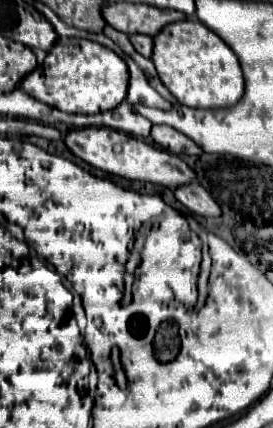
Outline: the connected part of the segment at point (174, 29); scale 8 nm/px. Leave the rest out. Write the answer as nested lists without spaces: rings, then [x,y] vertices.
[[[199,20],[167,24],[153,42],[151,60],[157,74],[181,104],[189,108],[229,108],[243,98],[245,82],[235,52]]]

